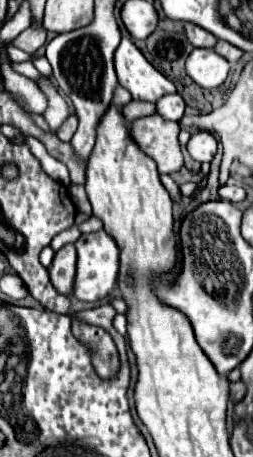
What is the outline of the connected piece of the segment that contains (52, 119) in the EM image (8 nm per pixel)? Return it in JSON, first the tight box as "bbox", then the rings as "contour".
{"bbox":[39,80,69,134],"contour":[[[49,80],[39,82],[39,88],[47,94],[47,100],[49,100],[49,108],[45,110],[43,118],[47,120],[49,130],[51,130],[53,134],[57,134],[57,130],[61,128],[61,124],[63,124],[63,122],[67,120],[67,116],[69,116],[69,106],[67,106],[67,102],[59,96],[59,92],[53,88],[53,84],[51,84]]]}

